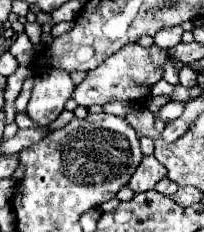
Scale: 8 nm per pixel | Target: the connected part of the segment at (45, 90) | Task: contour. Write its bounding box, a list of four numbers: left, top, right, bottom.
[27,70,75,126]

